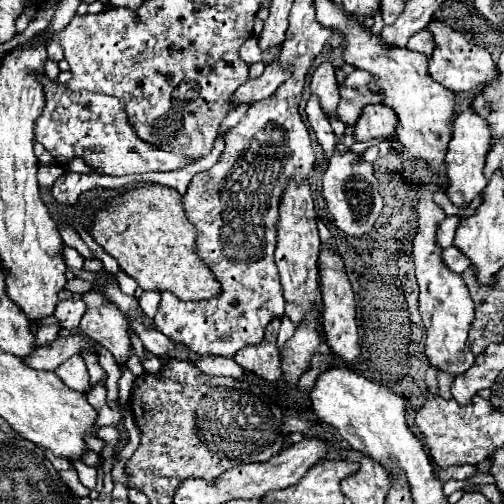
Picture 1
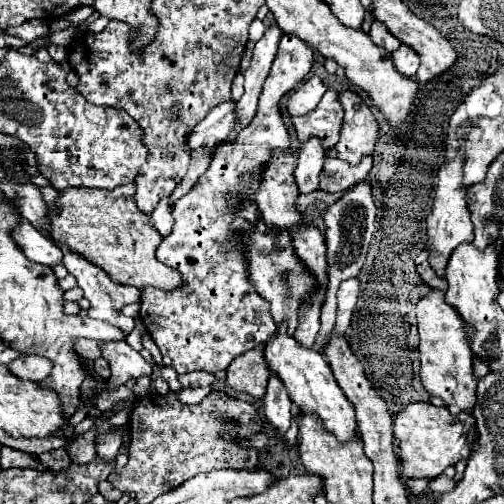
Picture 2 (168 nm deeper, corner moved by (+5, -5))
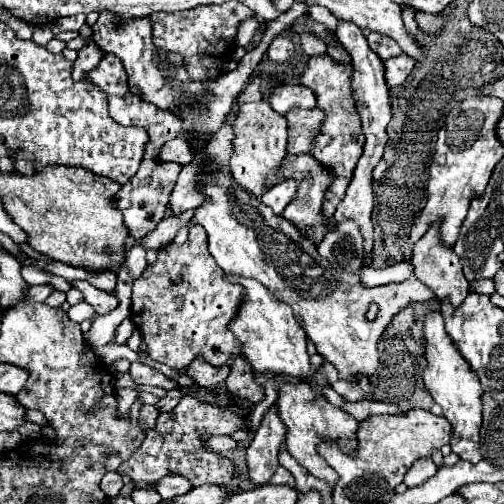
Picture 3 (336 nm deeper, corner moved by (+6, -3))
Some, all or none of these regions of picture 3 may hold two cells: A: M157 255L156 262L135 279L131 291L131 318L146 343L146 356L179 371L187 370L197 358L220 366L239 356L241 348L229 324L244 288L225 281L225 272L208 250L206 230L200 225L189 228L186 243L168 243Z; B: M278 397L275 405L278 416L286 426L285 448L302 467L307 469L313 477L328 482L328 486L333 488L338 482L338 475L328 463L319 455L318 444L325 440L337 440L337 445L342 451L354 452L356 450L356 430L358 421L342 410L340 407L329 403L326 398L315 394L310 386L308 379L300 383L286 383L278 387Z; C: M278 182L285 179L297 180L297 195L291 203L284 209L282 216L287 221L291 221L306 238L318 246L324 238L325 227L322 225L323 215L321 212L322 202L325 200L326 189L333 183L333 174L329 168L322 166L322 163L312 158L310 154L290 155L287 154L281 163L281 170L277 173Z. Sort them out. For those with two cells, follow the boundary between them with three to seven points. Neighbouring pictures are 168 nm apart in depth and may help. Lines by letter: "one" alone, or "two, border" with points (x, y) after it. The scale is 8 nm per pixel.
A: one
B: one
C: one

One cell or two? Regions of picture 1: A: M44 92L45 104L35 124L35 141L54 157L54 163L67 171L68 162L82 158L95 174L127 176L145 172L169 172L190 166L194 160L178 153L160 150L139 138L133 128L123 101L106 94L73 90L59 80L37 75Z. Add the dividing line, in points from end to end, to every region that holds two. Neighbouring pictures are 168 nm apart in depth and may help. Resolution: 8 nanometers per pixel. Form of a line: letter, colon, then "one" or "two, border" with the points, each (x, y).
A: one

